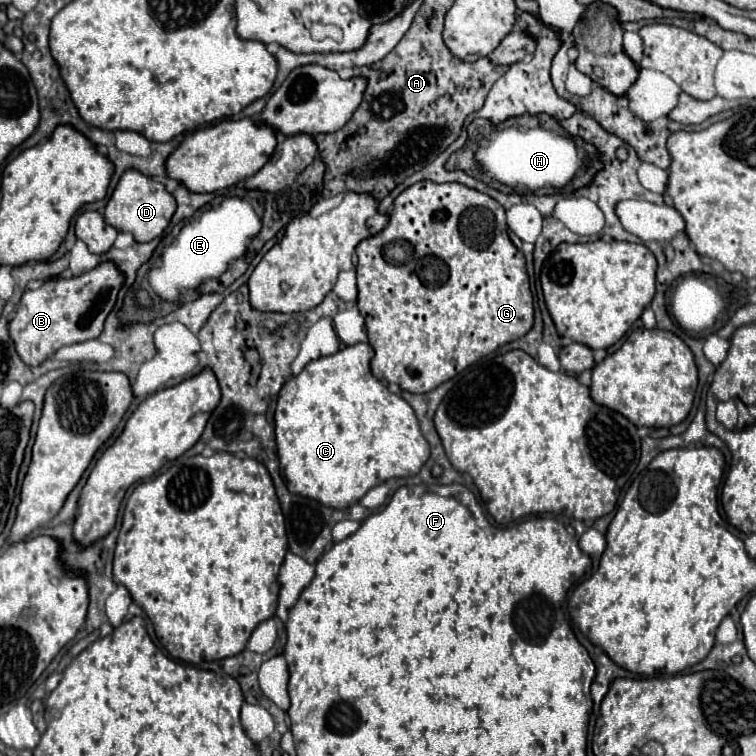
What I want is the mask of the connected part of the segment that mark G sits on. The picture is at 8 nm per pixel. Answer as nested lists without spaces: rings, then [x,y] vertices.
[[[422,180],[404,190],[396,202],[394,202],[394,212],[390,216],[390,224],[360,242],[356,248],[358,264],[356,264],[356,276],[358,276],[358,310],[366,320],[366,330],[370,338],[370,346],[374,348],[374,358],[372,358],[372,374],[382,380],[382,382],[394,382],[402,390],[414,392],[414,394],[424,394],[446,380],[454,378],[462,370],[466,370],[470,364],[478,362],[486,354],[494,352],[498,346],[512,342],[516,338],[522,338],[524,334],[530,332],[534,324],[534,308],[532,308],[532,292],[530,292],[530,282],[528,282],[528,272],[524,264],[524,254],[510,242],[508,230],[506,230],[506,210],[502,204],[498,204],[494,198],[488,194],[482,194],[478,190],[472,190],[464,184],[458,182],[446,182],[446,184],[436,184],[432,180]]]

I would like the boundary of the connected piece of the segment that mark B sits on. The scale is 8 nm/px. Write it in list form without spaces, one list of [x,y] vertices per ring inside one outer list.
[[[106,260],[80,276],[52,278],[38,290],[26,290],[18,304],[16,316],[10,322],[10,334],[16,342],[16,352],[24,362],[28,362],[28,366],[38,366],[52,358],[62,346],[98,338],[108,314],[116,306],[118,290],[122,286],[124,274],[114,262]]]

